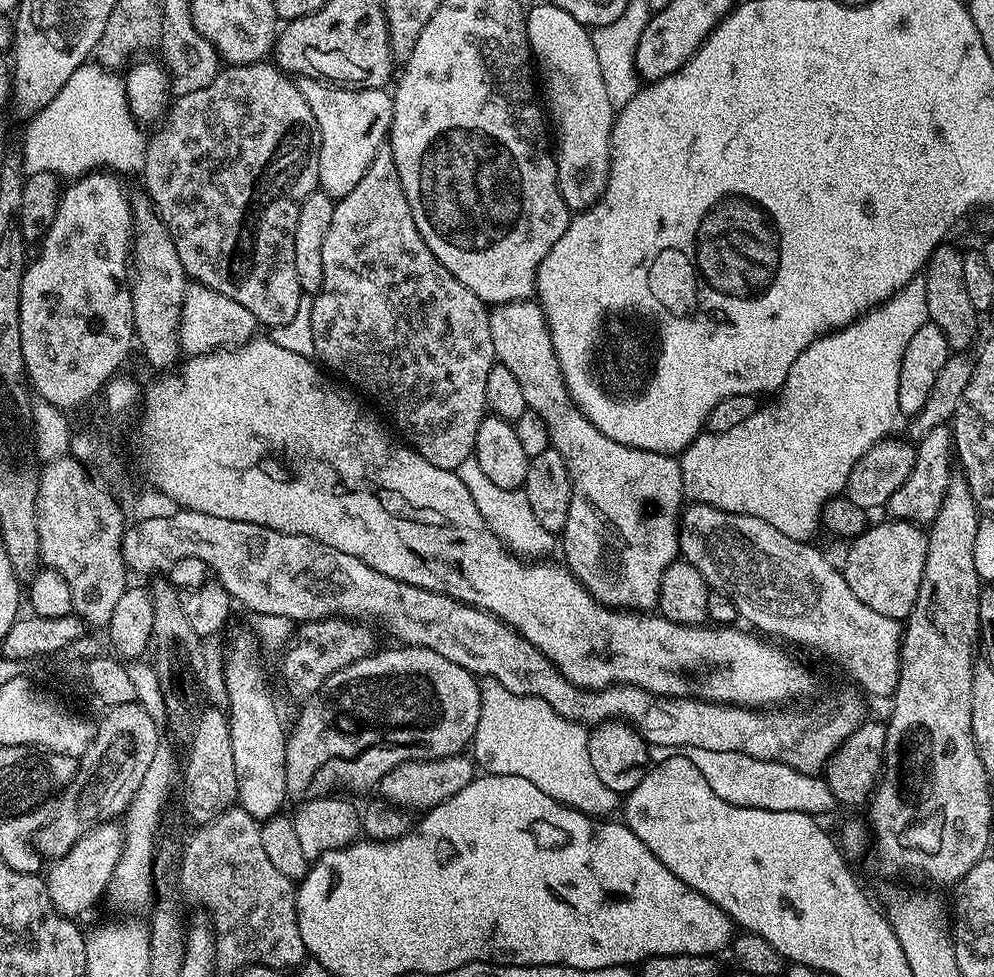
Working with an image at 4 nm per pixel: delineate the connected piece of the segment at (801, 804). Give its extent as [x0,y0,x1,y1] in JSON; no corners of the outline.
[690,748,837,818]

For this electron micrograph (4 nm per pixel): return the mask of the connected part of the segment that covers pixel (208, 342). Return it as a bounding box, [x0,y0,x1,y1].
[180,283,258,356]

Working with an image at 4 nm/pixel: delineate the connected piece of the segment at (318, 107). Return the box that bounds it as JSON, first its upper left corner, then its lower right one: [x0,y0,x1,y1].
[298,76,392,201]

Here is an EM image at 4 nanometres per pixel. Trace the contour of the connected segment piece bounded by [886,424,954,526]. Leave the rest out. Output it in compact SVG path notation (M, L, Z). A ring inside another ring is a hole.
M948 424L930 430L915 445L916 461L914 470L910 470L910 478L890 494L886 512L893 520L905 520L911 524L927 526L938 518L938 510L942 510L942 500L946 498L946 486L950 486L954 475L954 441L952 429Z

